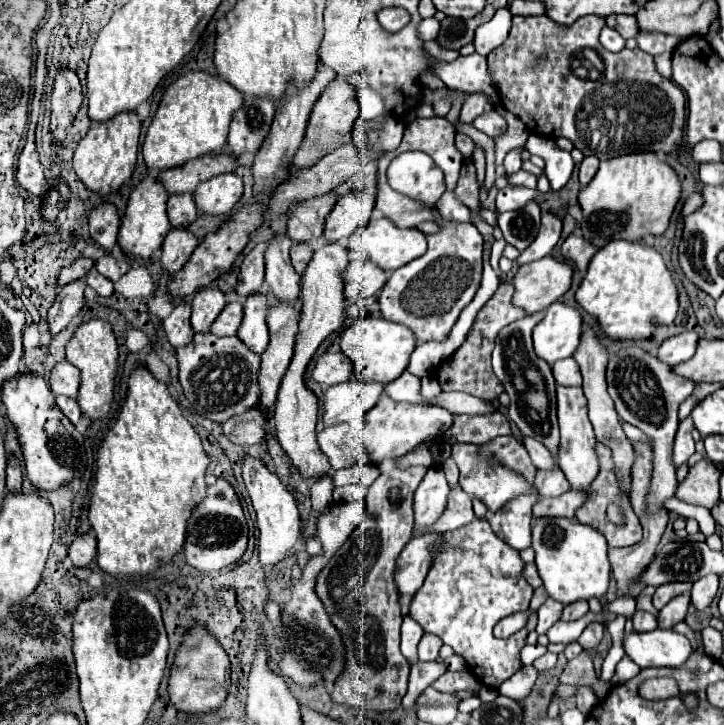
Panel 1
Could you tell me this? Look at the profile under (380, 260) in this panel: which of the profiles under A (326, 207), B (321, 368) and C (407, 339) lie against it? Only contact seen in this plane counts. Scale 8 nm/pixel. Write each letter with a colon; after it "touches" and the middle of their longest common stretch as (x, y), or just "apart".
A: apart
B: apart
C: apart

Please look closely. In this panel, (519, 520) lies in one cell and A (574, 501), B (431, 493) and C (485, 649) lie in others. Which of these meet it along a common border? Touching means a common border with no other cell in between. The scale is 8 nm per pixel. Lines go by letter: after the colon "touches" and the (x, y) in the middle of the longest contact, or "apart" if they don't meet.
A: touches (532, 509)
B: apart
C: touches (500, 537)

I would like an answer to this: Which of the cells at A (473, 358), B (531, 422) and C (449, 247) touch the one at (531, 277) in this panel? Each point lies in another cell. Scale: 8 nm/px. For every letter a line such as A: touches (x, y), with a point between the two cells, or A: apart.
A: touches (512, 298)
B: touches (535, 312)
C: apart

